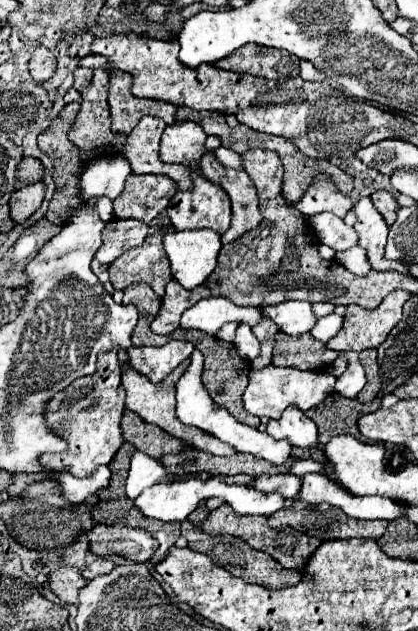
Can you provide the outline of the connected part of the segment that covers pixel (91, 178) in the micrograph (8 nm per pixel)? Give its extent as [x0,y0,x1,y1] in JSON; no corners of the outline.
[79,155,131,201]

